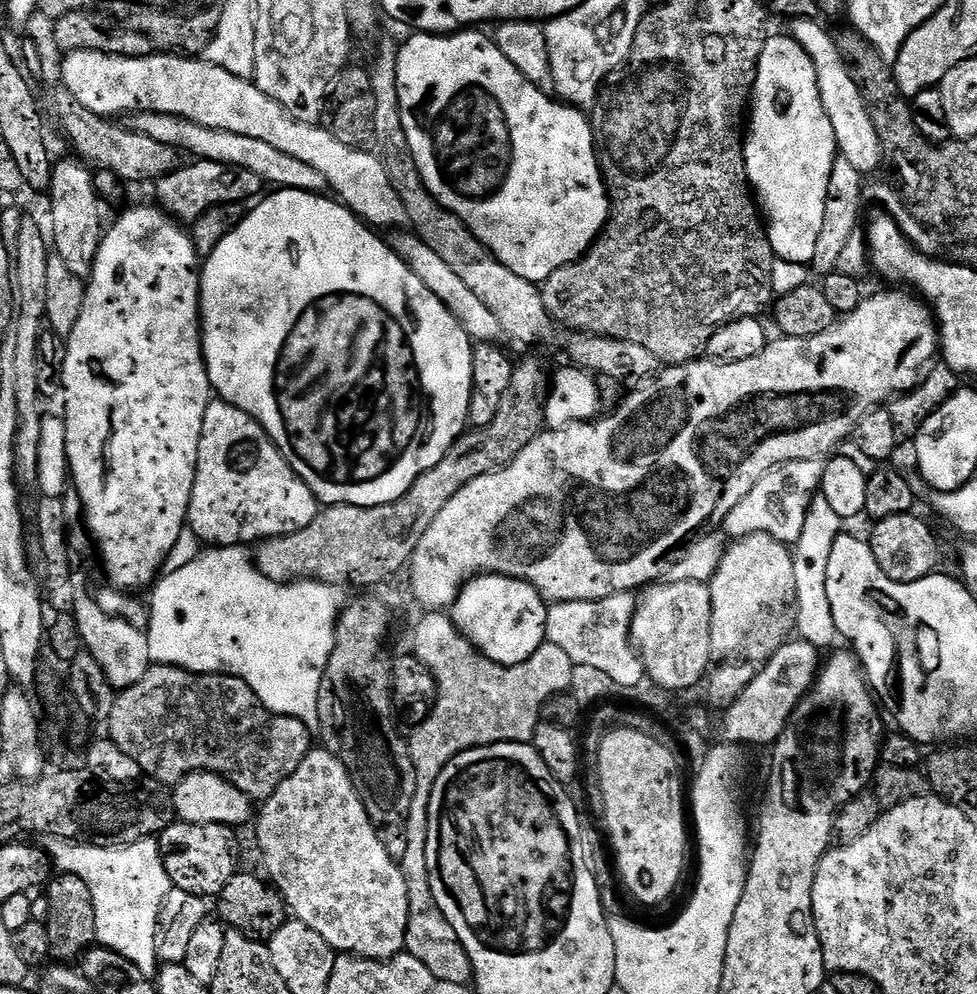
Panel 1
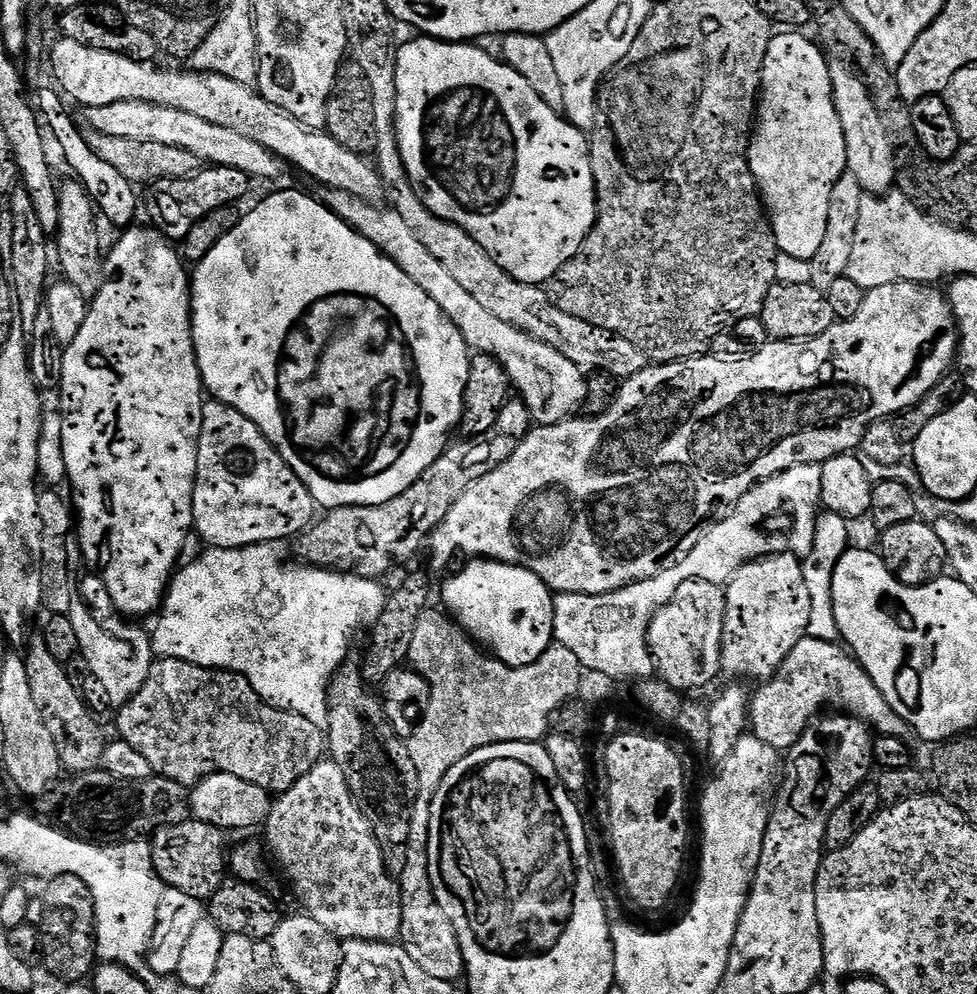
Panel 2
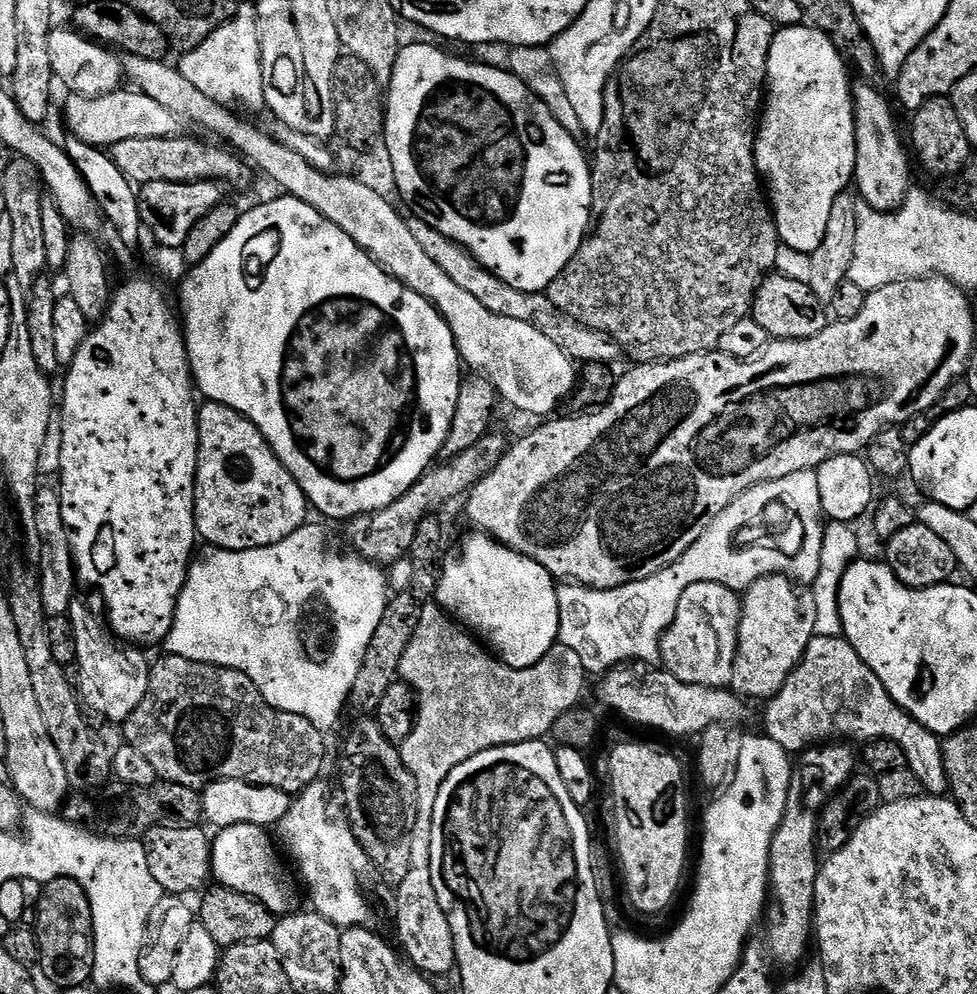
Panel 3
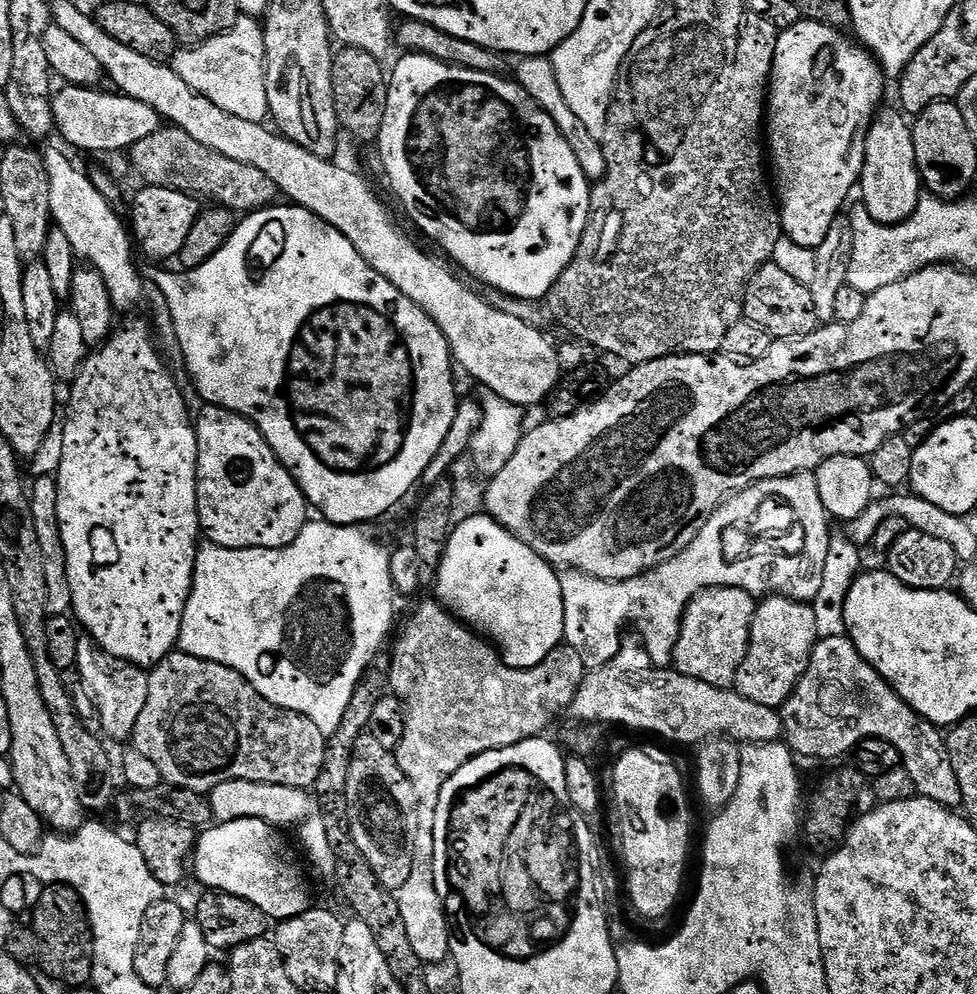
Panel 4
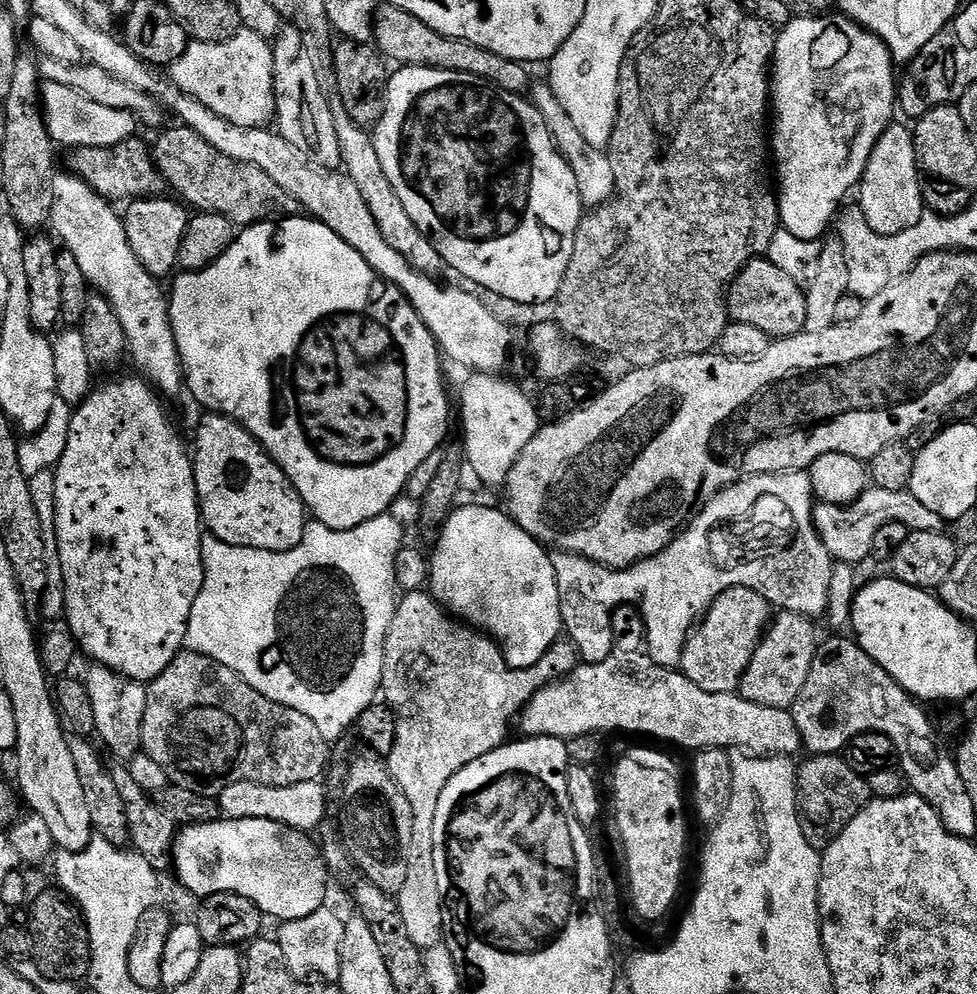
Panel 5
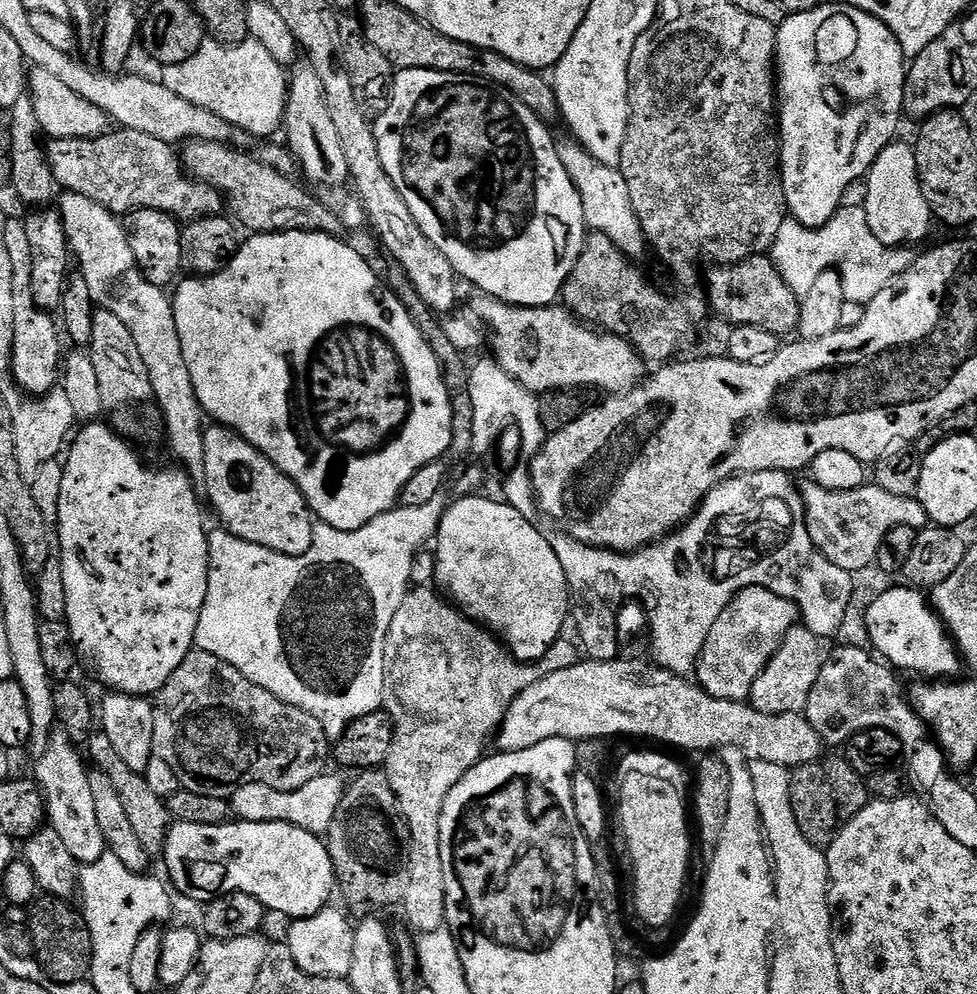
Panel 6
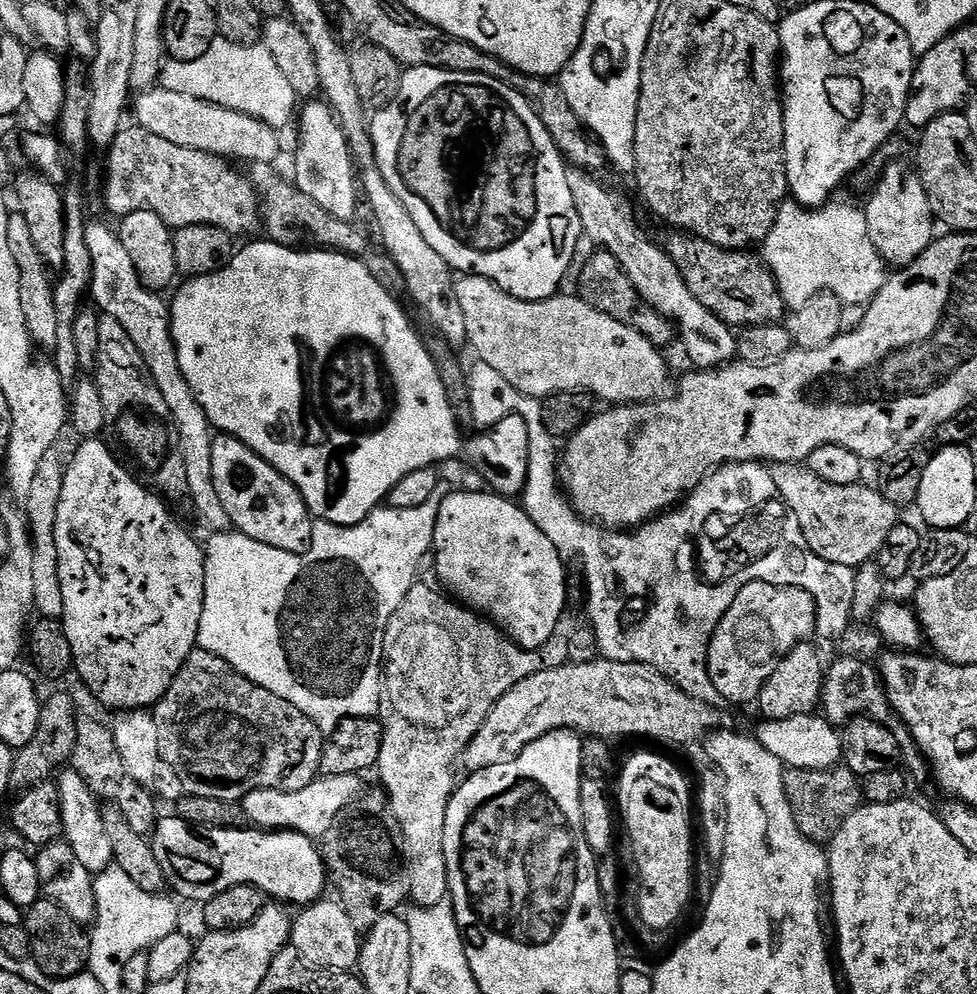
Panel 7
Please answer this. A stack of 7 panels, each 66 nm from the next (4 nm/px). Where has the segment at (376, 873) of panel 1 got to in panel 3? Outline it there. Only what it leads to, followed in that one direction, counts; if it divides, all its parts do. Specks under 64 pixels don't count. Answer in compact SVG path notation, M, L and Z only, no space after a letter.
M323 779L316 780L293 799L286 818L279 822L278 840L283 851L292 855L291 863L294 868L296 863L295 871L298 876L300 871L299 879L308 887L314 911L341 930L363 928L373 923L372 908L360 889L360 871L367 869L370 861L348 823L345 809L332 805L332 792L324 783Z

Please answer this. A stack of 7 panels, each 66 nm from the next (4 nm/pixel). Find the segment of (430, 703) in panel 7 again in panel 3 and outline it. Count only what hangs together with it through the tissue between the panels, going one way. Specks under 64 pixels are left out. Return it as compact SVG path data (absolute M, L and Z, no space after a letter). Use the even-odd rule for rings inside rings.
M429 602L422 610L421 622L402 655L399 679L412 687L418 707L416 724L412 727L410 738L399 745L399 750L402 762L410 770L410 774L414 774L414 782L418 786L416 810L419 827L424 830L431 829L438 790L455 768L491 748L547 737L557 718L581 703L580 695L584 692L586 673L582 658L578 658L574 650L562 643L557 643L534 666L511 668L493 655L483 643L475 639L472 641L471 638L473 639L439 604ZM413 843L410 874L406 874L402 883L395 885L394 892L396 892L396 932L400 935L399 947L407 963L429 978L444 976L448 971L453 971L456 968L454 934L450 930L448 915L444 913L442 906L438 906L438 894L434 894L428 843Z

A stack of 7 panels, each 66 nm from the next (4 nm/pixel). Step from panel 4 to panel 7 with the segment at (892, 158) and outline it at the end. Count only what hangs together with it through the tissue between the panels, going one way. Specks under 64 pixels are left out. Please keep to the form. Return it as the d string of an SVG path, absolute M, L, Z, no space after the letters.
M904 164L890 165L881 174L880 185L869 198L868 208L863 209L866 230L870 230L870 242L874 242L874 250L878 250L885 264L896 270L914 263L931 246L934 239L934 217L926 198L926 190L919 175L909 168Z

